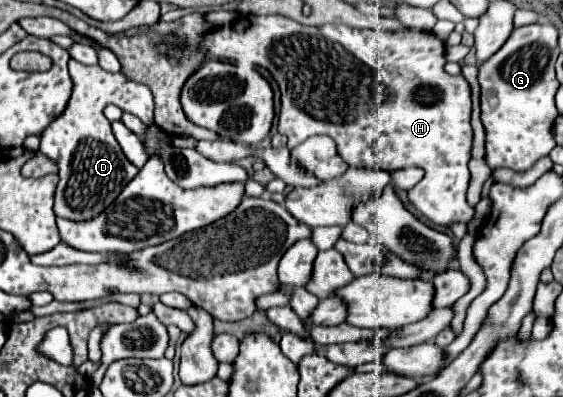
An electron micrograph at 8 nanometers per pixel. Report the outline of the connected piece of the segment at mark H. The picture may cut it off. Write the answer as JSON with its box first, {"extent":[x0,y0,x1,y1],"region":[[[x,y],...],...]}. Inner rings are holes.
{"extent":[198,16,474,226],"region":[[[242,16],[240,20],[236,20],[230,26],[222,26],[216,28],[212,32],[206,34],[208,42],[198,44],[198,50],[204,56],[210,56],[212,60],[224,60],[224,62],[234,62],[235,66],[242,68],[254,68],[257,71],[258,66],[268,68],[268,72],[272,74],[272,78],[278,82],[280,88],[280,116],[278,116],[278,132],[288,136],[288,148],[298,146],[300,142],[304,142],[306,138],[314,136],[314,134],[326,134],[336,142],[338,154],[342,156],[342,160],[348,166],[354,168],[378,168],[378,170],[398,170],[398,168],[408,168],[408,166],[418,166],[424,170],[424,178],[408,192],[408,200],[410,204],[420,210],[430,222],[438,224],[438,226],[450,226],[452,222],[468,222],[474,216],[474,208],[468,206],[466,202],[466,188],[468,188],[468,180],[470,180],[470,172],[468,172],[468,160],[470,160],[470,146],[472,146],[472,126],[470,126],[470,112],[472,112],[472,100],[470,100],[470,86],[464,80],[464,76],[450,76],[444,66],[446,66],[446,46],[440,38],[436,38],[432,32],[424,32],[424,30],[416,30],[416,28],[400,28],[400,30],[358,30],[358,28],[350,28],[350,26],[336,26],[336,24],[328,24],[328,26],[302,26],[286,16]],[[376,80],[378,84],[384,86],[384,102],[376,106]]]}

